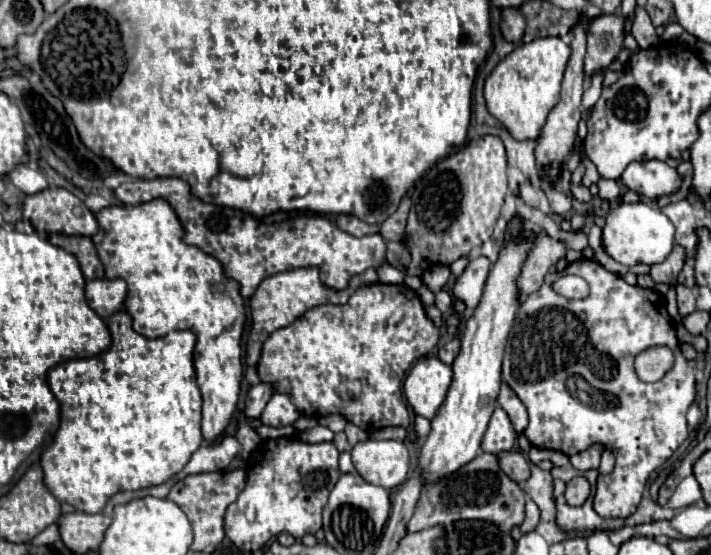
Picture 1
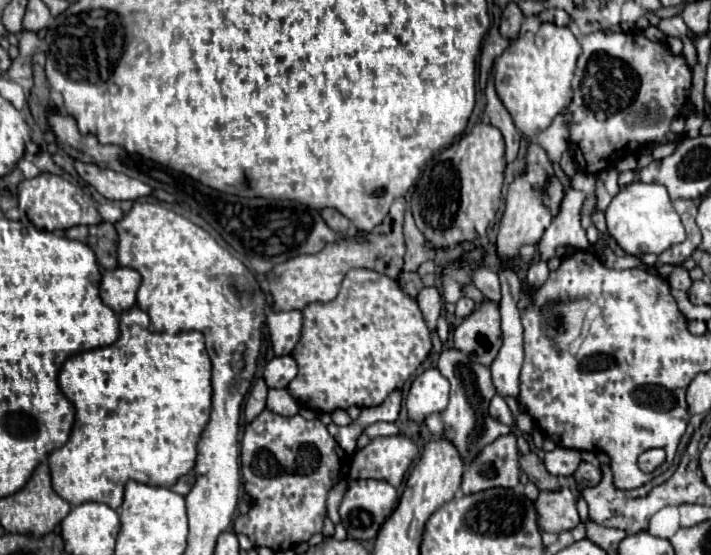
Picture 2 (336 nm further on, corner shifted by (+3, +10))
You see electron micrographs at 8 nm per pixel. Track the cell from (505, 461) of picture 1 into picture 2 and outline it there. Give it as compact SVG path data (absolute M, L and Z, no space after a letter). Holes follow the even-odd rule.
M534 452L520 456L520 468L522 468L522 472L526 472L528 480L534 482L540 490L558 490L560 488L560 480L556 476L548 474L542 460Z

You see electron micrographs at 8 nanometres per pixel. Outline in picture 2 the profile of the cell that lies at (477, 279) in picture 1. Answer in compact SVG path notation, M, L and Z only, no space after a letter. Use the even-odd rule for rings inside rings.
M462 296L462 298L456 302L456 318L466 318L474 308L476 308L474 300L468 298L468 296Z

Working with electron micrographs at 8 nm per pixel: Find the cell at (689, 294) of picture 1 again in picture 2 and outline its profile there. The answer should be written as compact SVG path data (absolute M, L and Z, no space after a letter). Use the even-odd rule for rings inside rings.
M676 266L676 268L674 268L674 272L668 276L668 282L670 282L672 288L684 290L684 292L686 292L686 290L690 288L690 284L692 284L692 280L690 280L690 276L688 276L688 270L682 268L682 266Z

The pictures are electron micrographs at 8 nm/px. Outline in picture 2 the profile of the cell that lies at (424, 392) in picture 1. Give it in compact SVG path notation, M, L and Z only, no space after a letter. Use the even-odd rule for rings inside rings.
M428 368L418 374L408 390L406 408L408 416L416 422L422 422L434 412L444 412L448 404L448 380L440 374L438 368Z

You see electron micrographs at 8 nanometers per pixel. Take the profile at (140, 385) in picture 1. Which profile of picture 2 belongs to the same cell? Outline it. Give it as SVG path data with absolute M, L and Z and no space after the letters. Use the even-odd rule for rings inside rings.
M132 306L130 310L120 314L120 336L114 344L104 346L104 348L96 348L96 350L88 350L82 352L78 356L68 358L68 362L62 366L60 376L58 376L58 384L62 394L74 404L76 408L76 420L70 432L68 442L62 448L56 448L50 456L48 456L48 464L50 464L50 474L52 474L52 486L54 490L70 504L82 504L82 502L102 502L108 504L110 508L118 508L122 504L122 496L124 496L124 482L126 480L136 480L148 486L174 486L174 482L188 474L194 468L194 460L196 460L196 444L198 438L202 434L202 428L208 422L210 416L210 394L212 394L212 386L210 386L210 358L204 346L204 336L202 332L178 332L178 334L168 334L168 332L150 332L146 328L146 312L142 312L138 306Z

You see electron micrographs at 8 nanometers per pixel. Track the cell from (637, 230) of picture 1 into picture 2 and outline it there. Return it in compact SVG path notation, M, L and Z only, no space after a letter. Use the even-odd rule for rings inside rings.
M632 182L624 186L606 208L606 226L608 234L618 242L618 246L632 256L640 254L660 254L668 250L674 244L680 244L686 240L684 226L680 222L680 216L674 212L670 196L662 184L644 184L644 182Z

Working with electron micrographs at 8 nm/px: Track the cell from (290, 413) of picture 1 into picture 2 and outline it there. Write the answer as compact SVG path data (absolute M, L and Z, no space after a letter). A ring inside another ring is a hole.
M292 356L272 358L266 364L264 380L266 380L268 388L286 388L290 384L290 380L296 376L296 372L298 372L298 366Z

